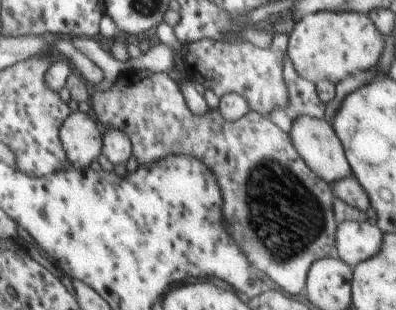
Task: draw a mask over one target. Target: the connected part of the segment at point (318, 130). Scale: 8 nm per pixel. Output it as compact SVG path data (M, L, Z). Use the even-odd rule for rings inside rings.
M299 116L299 118L295 118L289 136L291 136L291 142L294 143L295 150L305 160L305 164L329 185L353 175L351 166L345 157L343 146L337 138L333 126L324 119Z

